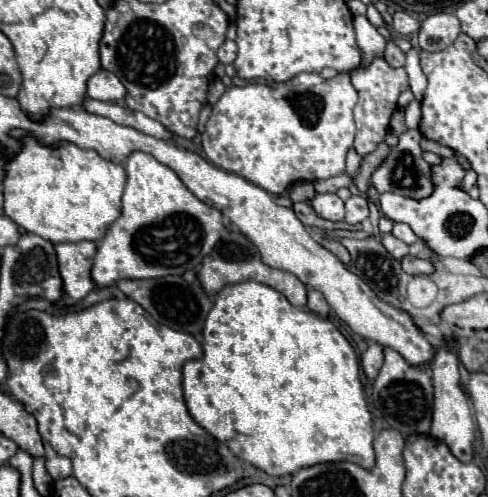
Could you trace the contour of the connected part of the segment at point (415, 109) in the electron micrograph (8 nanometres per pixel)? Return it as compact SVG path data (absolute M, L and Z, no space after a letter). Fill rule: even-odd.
M413 100L407 108L405 108L405 122L407 128L417 130L419 128L419 120L421 120L421 104L417 100Z

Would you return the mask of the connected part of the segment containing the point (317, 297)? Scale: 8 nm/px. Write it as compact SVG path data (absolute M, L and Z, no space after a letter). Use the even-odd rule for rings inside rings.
M309 290L309 294L307 294L307 308L311 312L315 312L317 316L321 316L321 318L329 316L329 304L325 302L323 294L317 292L317 290Z

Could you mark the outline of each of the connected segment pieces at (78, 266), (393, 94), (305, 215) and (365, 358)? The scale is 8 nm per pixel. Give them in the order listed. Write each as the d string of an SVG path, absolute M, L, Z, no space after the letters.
M63 242L57 244L55 250L65 290L65 298L59 304L75 304L95 288L91 266L97 254L97 242Z
M383 58L373 60L371 66L357 70L353 74L353 86L359 94L359 100L355 104L355 124L357 124L357 134L355 134L355 150L359 156L365 156L377 148L379 142L383 142L387 130L389 130L389 118L393 110L397 108L399 94L409 86L407 84L407 72L405 68L393 70Z
M293 202L293 212L297 214L297 218L305 224L305 226L317 226L317 228L323 228L323 230L335 230L335 228L347 228L347 230L359 230L361 226L349 226L347 222L329 222L329 220L323 220L315 214L315 210L307 204L307 202Z
M369 344L369 348L361 354L361 368L369 380L373 380L381 368L383 362L383 346L381 344Z

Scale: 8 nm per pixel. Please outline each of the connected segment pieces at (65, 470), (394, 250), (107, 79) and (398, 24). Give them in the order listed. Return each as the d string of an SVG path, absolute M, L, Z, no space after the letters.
M51 456L45 460L45 468L53 480L71 476L71 460L63 456Z
M381 234L381 244L387 248L387 252L393 256L393 258L397 258L397 260L401 260L405 254L409 254L409 246L405 244L405 242L401 242L401 240L397 240L393 234Z
M99 70L87 80L87 96L103 102L119 100L127 94L125 86L119 82L119 78L109 70Z
M395 12L393 14L393 32L401 36L411 36L419 30L419 22L411 18L407 12Z

